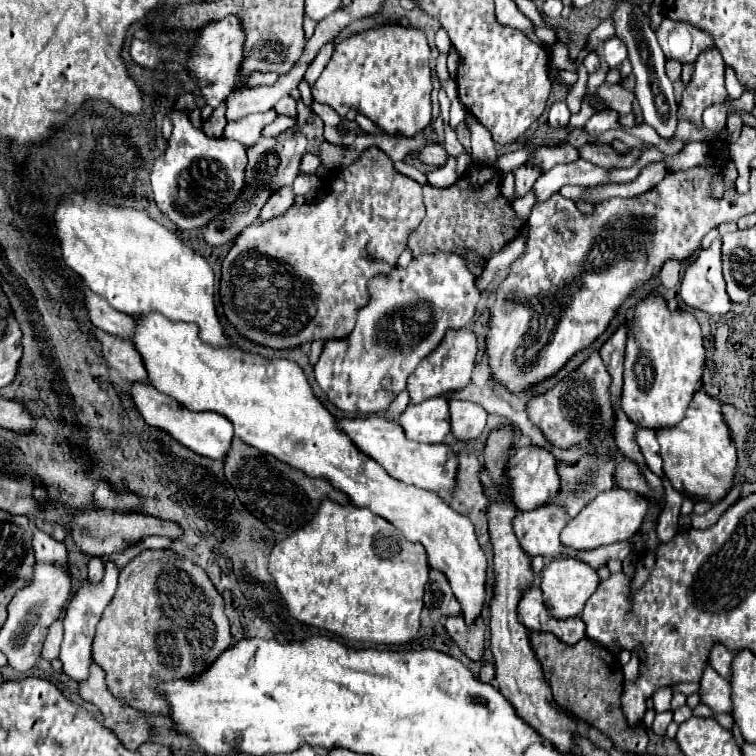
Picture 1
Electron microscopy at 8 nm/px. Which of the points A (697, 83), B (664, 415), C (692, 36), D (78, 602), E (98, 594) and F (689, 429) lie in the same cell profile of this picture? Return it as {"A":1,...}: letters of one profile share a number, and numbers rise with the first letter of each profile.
{"A":1,"B":2,"C":3,"D":4,"E":4,"F":5}

